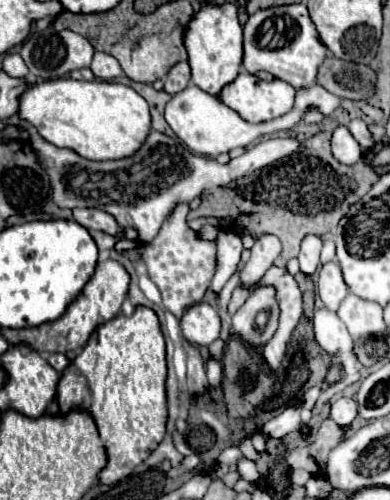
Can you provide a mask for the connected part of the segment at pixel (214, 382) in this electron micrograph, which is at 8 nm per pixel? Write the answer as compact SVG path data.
M209 359L207 363L207 377L209 377L209 385L211 387L219 387L221 381L223 381L223 367L219 361L215 359Z

